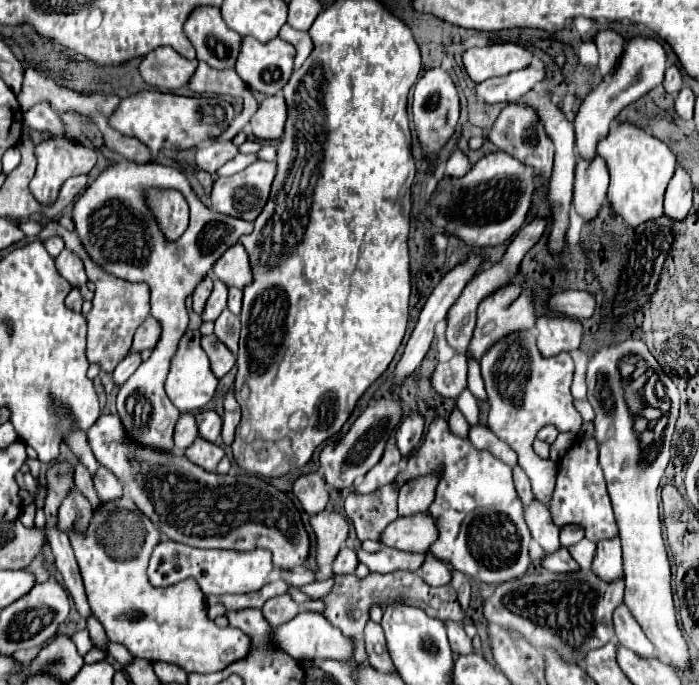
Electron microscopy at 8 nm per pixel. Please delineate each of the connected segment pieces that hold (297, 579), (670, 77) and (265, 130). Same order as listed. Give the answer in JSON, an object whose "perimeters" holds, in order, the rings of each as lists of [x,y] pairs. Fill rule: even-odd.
{"perimeters":[[[[296,568],[296,570],[280,570],[280,578],[286,580],[290,586],[304,586],[314,580],[314,572],[306,568]]],[[[668,66],[666,68],[666,76],[664,76],[664,88],[668,94],[676,94],[682,90],[682,74],[676,66]]],[[[278,94],[262,100],[258,112],[250,120],[250,128],[258,140],[280,140],[284,136],[284,122],[286,100],[282,94]]]]}

